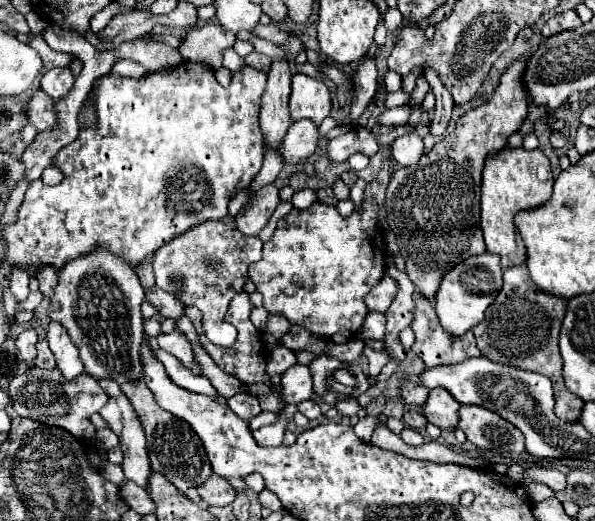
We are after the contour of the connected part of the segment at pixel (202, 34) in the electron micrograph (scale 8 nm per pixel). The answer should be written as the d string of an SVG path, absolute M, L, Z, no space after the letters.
M209 22L205 26L191 28L179 44L177 52L185 62L201 62L211 70L219 70L223 66L223 50L231 48L233 44L233 34L229 34L223 26Z

